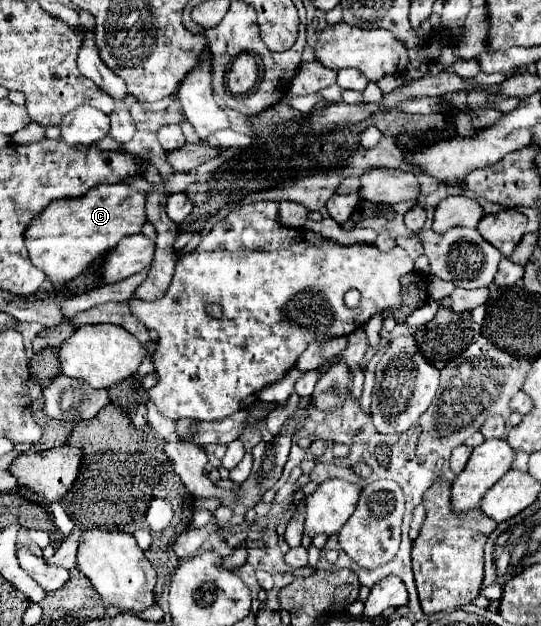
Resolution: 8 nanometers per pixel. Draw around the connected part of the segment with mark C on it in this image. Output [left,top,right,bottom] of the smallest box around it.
[25,183,145,283]

